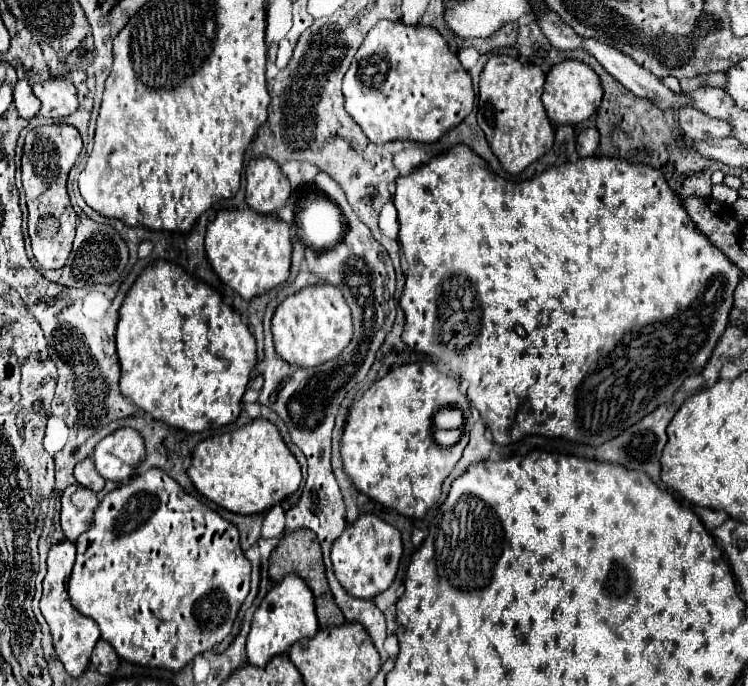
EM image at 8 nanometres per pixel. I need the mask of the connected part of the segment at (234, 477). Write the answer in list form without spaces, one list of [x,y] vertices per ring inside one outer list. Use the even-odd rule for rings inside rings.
[[[265,419],[251,421],[237,431],[201,441],[187,469],[189,479],[201,495],[241,515],[263,513],[295,493],[301,483],[299,461],[287,449],[277,427]]]

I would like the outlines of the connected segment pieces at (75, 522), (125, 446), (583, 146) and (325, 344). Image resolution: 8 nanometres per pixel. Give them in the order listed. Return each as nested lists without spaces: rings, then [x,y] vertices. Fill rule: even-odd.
[[[71,485],[61,493],[61,527],[69,541],[77,541],[77,537],[91,527],[93,511],[99,505],[97,495],[83,485]]]
[[[121,427],[101,439],[93,451],[93,461],[101,477],[125,483],[135,475],[135,469],[145,457],[143,437],[131,429]]]
[[[589,127],[589,129],[583,129],[579,135],[577,135],[577,149],[579,149],[579,155],[585,157],[585,155],[593,155],[595,149],[599,145],[599,133],[595,127]]]
[[[317,283],[289,295],[277,309],[271,321],[275,351],[297,367],[317,367],[335,359],[353,337],[351,309],[341,289],[329,283]]]

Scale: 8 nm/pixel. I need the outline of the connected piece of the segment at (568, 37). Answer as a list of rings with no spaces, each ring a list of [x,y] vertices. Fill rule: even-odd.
[[[547,9],[543,19],[539,19],[539,27],[545,33],[545,37],[551,41],[551,45],[555,45],[557,49],[583,49],[585,37],[575,33],[569,25],[565,25],[561,17],[551,9]]]

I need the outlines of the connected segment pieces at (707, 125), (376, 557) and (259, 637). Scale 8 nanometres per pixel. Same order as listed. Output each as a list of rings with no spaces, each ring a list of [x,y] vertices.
[[[683,107],[679,111],[679,127],[685,137],[693,137],[697,141],[705,139],[723,139],[731,135],[731,125],[723,119],[713,119],[699,109]]]
[[[361,515],[355,523],[347,525],[343,535],[333,543],[331,561],[335,569],[335,577],[345,587],[345,591],[359,599],[373,599],[381,591],[385,591],[397,575],[399,559],[401,559],[401,535],[395,527],[379,519],[377,515]]]
[[[287,575],[279,585],[275,585],[259,609],[255,611],[251,631],[247,637],[247,661],[255,667],[265,667],[275,655],[283,655],[301,639],[309,639],[319,631],[319,621],[315,615],[315,601],[311,589],[297,575]]]

